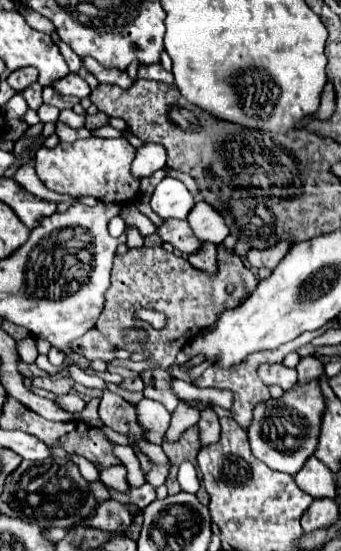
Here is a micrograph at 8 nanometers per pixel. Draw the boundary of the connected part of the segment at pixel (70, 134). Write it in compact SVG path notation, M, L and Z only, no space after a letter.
M57 122L57 130L55 130L55 134L59 136L59 142L75 142L75 140L90 137L92 131L87 128L77 128L77 130L73 130L73 128L65 126L63 122Z

